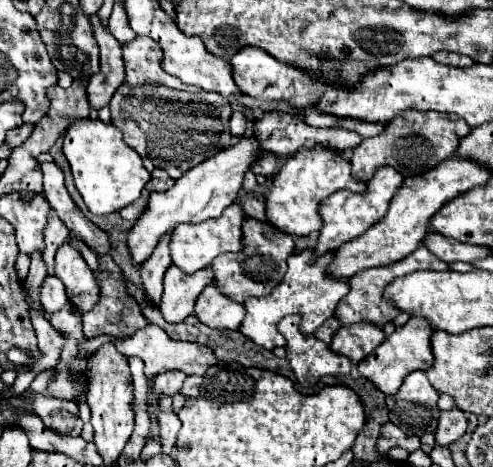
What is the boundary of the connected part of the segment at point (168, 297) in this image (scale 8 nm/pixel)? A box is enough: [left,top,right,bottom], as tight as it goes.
[160,264,212,322]

